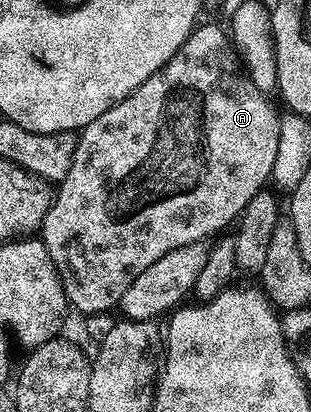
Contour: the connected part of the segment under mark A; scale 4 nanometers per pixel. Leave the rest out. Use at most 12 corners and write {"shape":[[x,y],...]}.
{"shape":[[225,27],[79,131],[38,231],[119,307],[269,185],[281,115]]}

